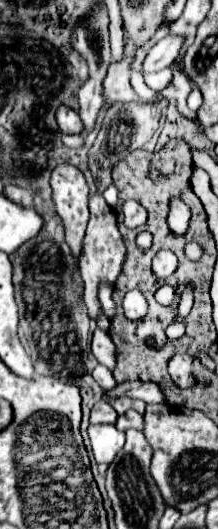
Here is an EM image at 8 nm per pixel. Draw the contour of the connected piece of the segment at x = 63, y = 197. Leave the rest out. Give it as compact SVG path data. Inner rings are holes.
M58 164L50 178L52 202L64 226L64 238L78 264L82 254L84 230L88 224L88 184L80 168Z

